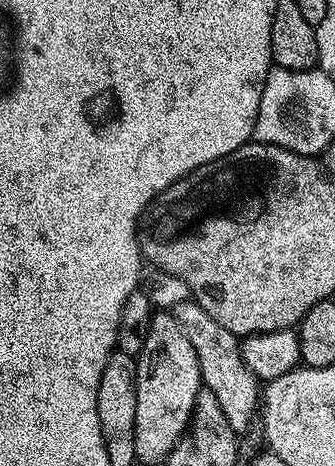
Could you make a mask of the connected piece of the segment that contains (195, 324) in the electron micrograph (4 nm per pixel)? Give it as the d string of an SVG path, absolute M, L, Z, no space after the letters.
M195 301L178 302L175 313L187 340L191 340L191 345L195 348L195 356L199 356L202 387L219 399L219 405L223 407L231 428L244 432L259 410L259 380L251 372L251 368L243 364L238 335L223 328L223 324L211 320L211 316L207 316L207 312L203 312L201 305Z

